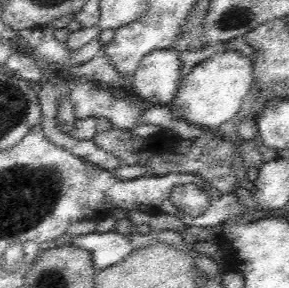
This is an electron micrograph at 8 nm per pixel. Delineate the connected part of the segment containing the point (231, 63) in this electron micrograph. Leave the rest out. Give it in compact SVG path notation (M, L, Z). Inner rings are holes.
M226 49L215 52L207 59L201 60L194 68L181 79L176 97L169 102L172 113L178 119L187 120L190 124L201 126L205 129L216 128L226 120L232 120L239 111L240 106L248 96L253 81L253 63L251 57L245 56L242 51Z

